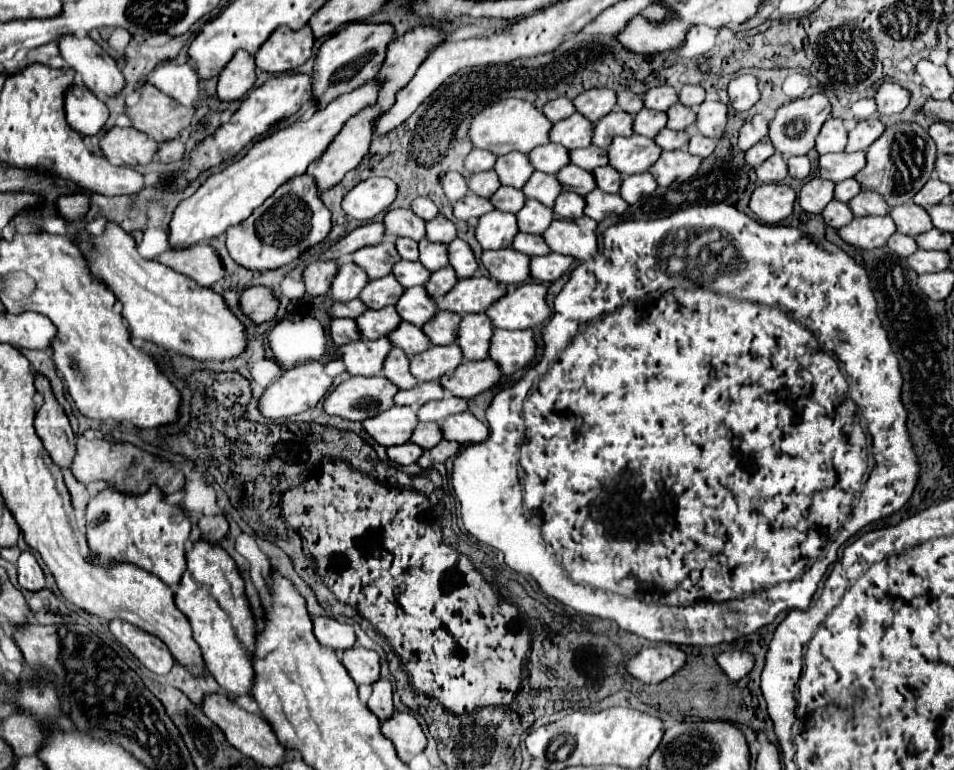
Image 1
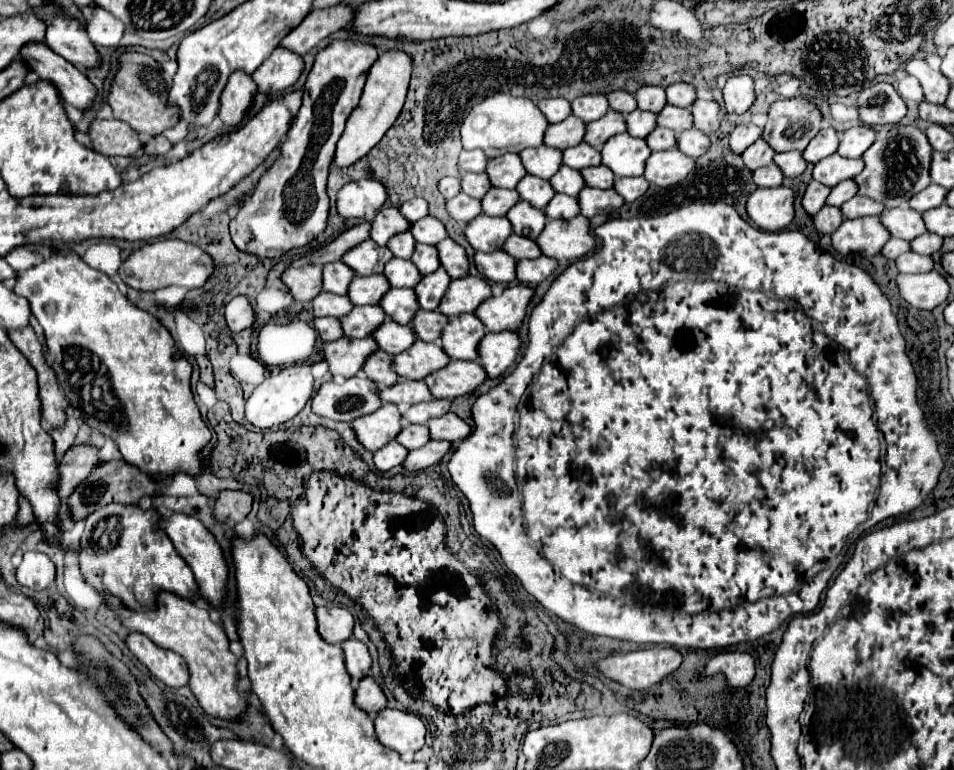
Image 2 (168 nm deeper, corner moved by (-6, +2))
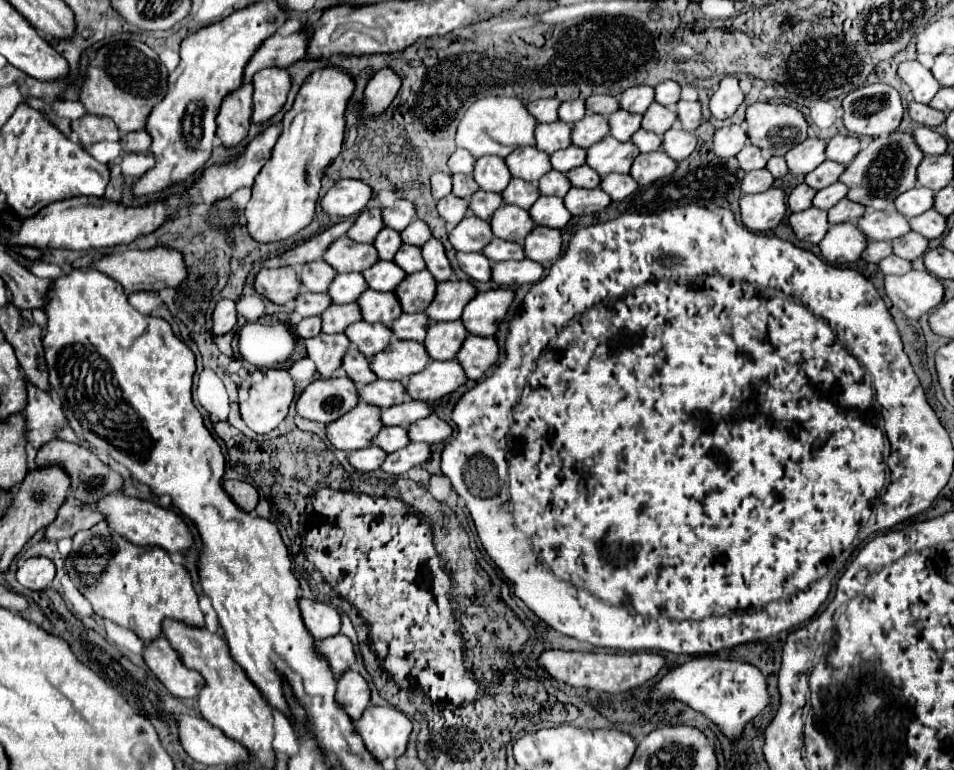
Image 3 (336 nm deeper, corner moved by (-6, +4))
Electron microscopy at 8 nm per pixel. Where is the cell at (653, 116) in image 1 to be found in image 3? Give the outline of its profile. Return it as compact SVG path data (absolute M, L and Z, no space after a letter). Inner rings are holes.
M616 110L614 114L608 116L608 126L610 126L610 136L614 136L618 142L628 142L632 134L640 128L640 114Z

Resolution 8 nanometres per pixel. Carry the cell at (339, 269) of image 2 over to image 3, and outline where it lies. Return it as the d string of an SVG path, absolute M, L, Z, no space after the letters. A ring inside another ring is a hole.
M324 260L310 262L308 266L298 268L298 278L302 282L302 288L308 292L326 292L332 278L336 276L336 270L328 266Z

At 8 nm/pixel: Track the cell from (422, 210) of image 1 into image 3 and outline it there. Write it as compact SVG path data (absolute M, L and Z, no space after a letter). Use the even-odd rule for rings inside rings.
M396 200L392 208L382 208L382 218L384 226L402 232L414 218L414 206L408 200Z

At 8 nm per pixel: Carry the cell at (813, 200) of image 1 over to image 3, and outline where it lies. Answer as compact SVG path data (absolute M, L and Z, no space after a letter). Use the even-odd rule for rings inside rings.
M798 184L798 186L790 192L790 196L788 196L788 208L790 208L792 212L802 212L802 210L810 208L814 194L816 194L814 188L810 188L810 186L806 186L806 184Z

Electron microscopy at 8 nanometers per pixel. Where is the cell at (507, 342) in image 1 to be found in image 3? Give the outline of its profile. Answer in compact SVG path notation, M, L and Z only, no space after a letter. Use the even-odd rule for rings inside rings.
M468 336L456 354L456 360L460 362L466 378L478 380L482 374L496 364L498 360L498 344L494 338L480 338L480 336Z

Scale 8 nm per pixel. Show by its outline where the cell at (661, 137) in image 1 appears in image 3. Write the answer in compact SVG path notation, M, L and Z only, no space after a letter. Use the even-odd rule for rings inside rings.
M638 130L634 136L632 136L632 142L636 144L636 148L640 152L654 152L660 148L660 136L658 134L650 134L648 130Z

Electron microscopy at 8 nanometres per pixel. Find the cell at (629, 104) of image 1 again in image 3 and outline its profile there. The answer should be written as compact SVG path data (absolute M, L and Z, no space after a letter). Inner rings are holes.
M590 96L586 100L586 106L588 106L588 112L602 114L602 116L610 116L612 112L616 112L620 108L618 100L614 96Z

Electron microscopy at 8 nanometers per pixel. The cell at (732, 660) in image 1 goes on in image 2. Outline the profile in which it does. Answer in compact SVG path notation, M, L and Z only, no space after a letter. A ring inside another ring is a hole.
M738 650L736 652L720 652L720 654L716 654L716 656L710 658L710 662L706 664L706 668L704 668L702 674L704 676L712 676L712 674L718 674L718 672L726 674L730 688L744 688L754 678L754 658L748 652L738 652Z

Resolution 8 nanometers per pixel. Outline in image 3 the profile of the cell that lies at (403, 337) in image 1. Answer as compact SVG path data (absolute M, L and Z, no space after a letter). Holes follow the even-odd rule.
M354 322L348 326L344 332L352 344L358 346L358 350L366 356L372 358L374 354L382 352L384 346L388 346L392 330L384 324L368 324L368 322Z

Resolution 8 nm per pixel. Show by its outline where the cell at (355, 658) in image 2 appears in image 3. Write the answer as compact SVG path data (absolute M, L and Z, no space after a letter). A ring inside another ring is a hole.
M342 634L318 640L316 642L316 650L328 662L330 670L336 676L344 674L344 670L348 670L350 666L356 664L356 654L354 654L352 642L346 636L342 636Z

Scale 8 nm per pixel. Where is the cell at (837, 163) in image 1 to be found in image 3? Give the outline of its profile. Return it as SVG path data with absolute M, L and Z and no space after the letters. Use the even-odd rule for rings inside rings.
M826 160L826 162L822 162L818 168L814 168L814 170L804 178L804 182L806 182L808 186L812 186L814 190L820 190L820 188L826 188L826 186L834 184L844 170L846 170L846 166L842 166L842 164L838 164L838 162L832 162L832 160Z

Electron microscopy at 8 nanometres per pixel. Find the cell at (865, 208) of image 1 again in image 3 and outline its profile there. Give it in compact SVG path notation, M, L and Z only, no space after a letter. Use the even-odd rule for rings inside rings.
M842 198L836 206L828 210L828 222L830 224L842 224L842 222L856 222L864 214L864 206L850 202L848 198Z

